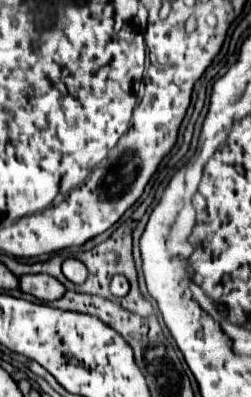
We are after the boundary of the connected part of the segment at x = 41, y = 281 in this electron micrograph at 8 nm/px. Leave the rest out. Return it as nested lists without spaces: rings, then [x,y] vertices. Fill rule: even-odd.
[[[23,275],[21,277],[21,291],[47,303],[47,301],[61,299],[67,289],[63,283],[59,283],[51,275]]]

